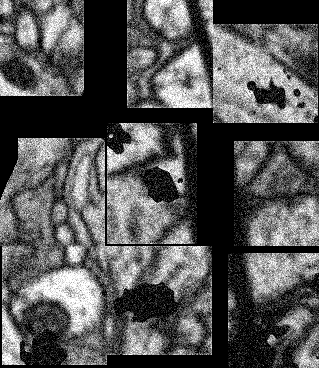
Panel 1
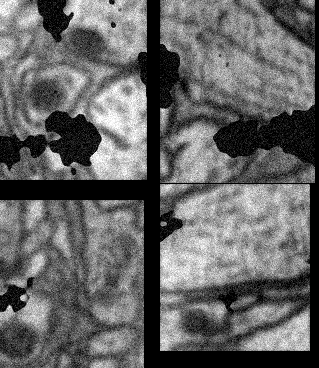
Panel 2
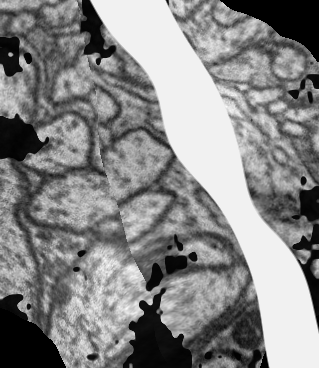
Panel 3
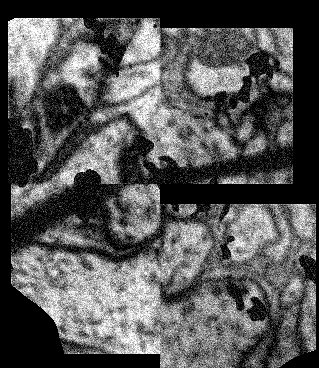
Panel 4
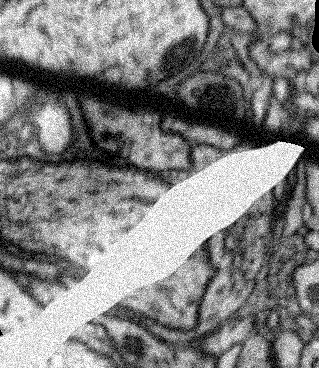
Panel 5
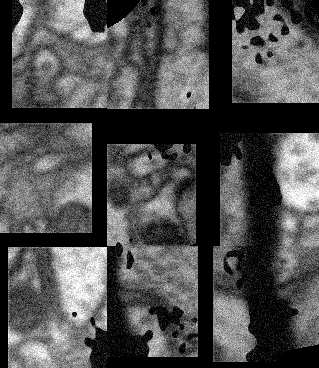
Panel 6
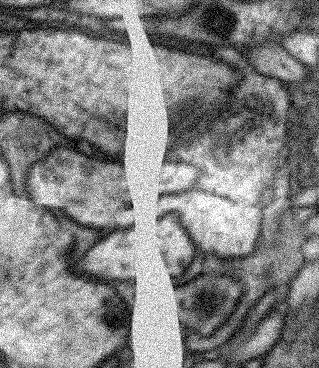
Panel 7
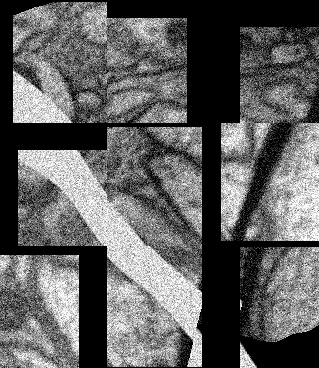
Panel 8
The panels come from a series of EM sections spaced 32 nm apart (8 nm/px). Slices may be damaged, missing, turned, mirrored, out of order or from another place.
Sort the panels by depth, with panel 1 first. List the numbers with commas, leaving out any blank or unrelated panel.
1, 6, 8, 3, 4, 7, 2, 5

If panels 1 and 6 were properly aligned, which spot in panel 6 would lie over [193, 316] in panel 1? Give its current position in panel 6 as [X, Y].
[48, 344]

